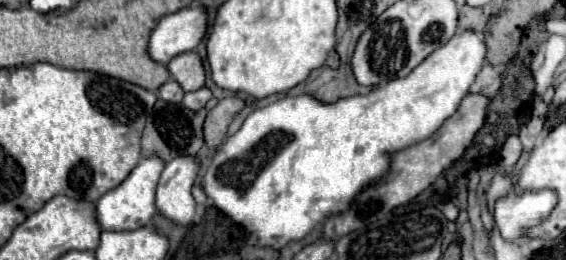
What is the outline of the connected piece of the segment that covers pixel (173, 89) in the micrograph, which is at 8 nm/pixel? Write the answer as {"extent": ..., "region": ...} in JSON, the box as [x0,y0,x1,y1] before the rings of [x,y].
{"extent":[157,80,183,104],"region":[[[167,80],[161,88],[159,88],[159,92],[157,92],[157,96],[161,98],[161,100],[165,100],[165,102],[171,102],[171,104],[179,104],[181,102],[181,98],[183,98],[183,90],[181,90],[181,86],[175,82],[175,80]]]}

